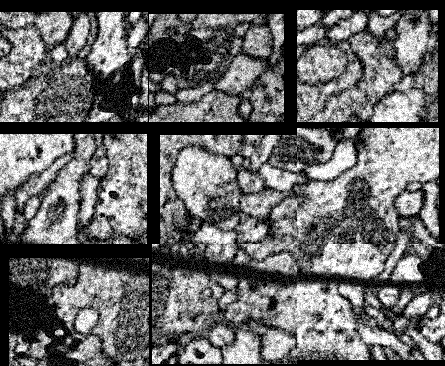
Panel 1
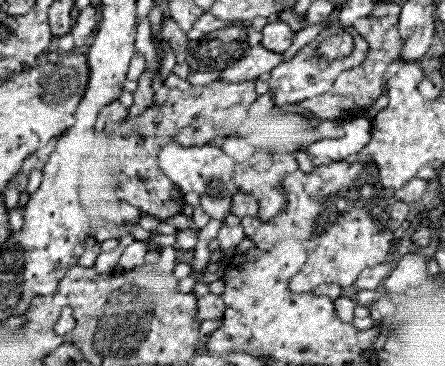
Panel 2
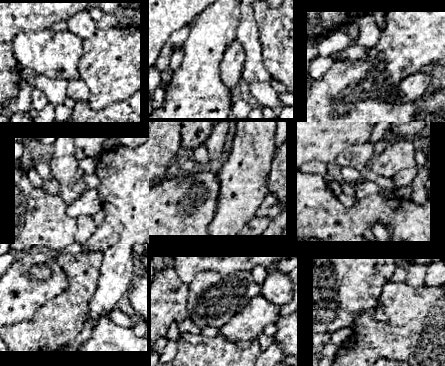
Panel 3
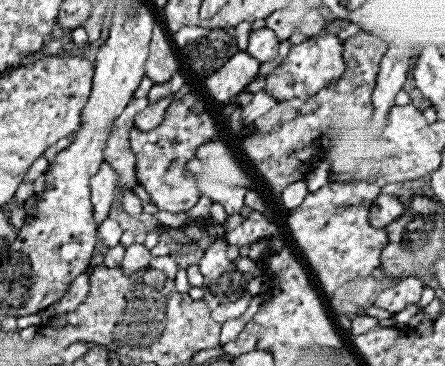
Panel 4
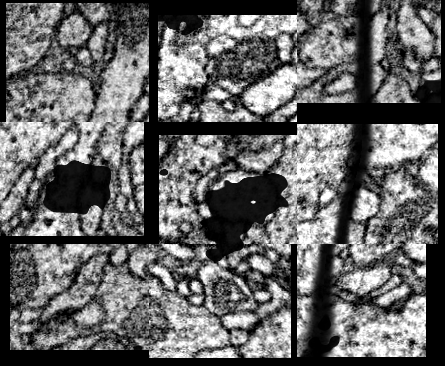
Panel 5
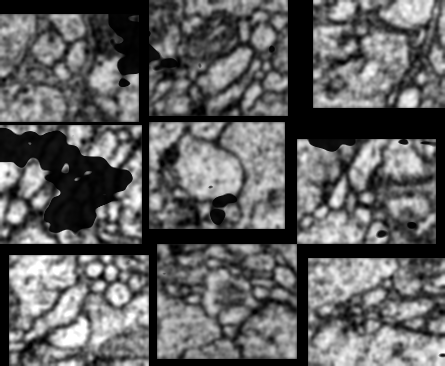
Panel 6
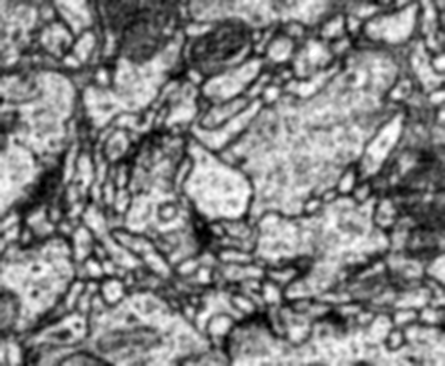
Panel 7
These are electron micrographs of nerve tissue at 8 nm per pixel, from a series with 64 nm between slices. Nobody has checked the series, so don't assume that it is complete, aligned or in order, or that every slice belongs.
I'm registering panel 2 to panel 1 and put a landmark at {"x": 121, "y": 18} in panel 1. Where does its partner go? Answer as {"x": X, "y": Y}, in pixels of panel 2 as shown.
{"x": 124, "y": 2}

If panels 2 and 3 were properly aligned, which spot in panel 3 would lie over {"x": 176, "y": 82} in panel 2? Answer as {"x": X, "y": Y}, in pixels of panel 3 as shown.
{"x": 183, "y": 334}

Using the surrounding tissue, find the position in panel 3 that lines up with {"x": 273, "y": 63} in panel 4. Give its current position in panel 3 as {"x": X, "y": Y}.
{"x": 290, "y": 310}

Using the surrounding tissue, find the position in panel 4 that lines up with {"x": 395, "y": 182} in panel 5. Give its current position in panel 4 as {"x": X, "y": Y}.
{"x": 412, "y": 190}

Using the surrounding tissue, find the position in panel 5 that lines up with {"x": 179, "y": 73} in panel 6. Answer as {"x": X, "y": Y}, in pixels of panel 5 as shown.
{"x": 211, "y": 94}

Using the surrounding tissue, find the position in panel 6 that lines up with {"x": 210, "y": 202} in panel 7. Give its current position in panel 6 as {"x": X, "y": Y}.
{"x": 203, "y": 190}

